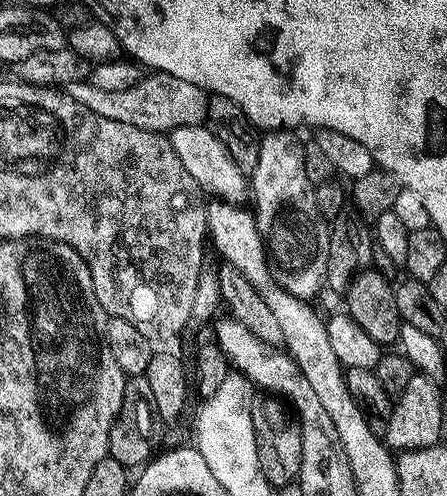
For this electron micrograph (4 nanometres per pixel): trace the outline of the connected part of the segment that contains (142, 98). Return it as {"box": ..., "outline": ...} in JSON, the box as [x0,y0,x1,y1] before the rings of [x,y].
{"box":[67,71,210,134],"outline":[[[154,71],[149,75],[142,75],[137,84],[118,92],[104,92],[90,82],[68,85],[67,91],[79,102],[107,118],[162,134],[179,127],[200,126],[208,119],[210,97],[207,90],[169,73]]]}

